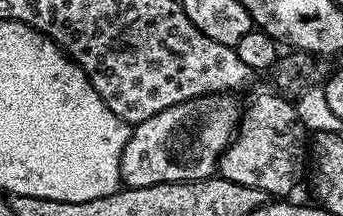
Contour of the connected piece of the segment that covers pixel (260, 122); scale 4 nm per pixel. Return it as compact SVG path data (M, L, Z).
M258 93L247 104L244 116L234 134L233 141L222 153L218 161L217 172L224 179L232 179L232 183L240 183L244 187L260 187L267 195L282 199L298 184L303 184L308 173L308 131L304 123L300 123L298 106L293 100L285 101L278 93Z

